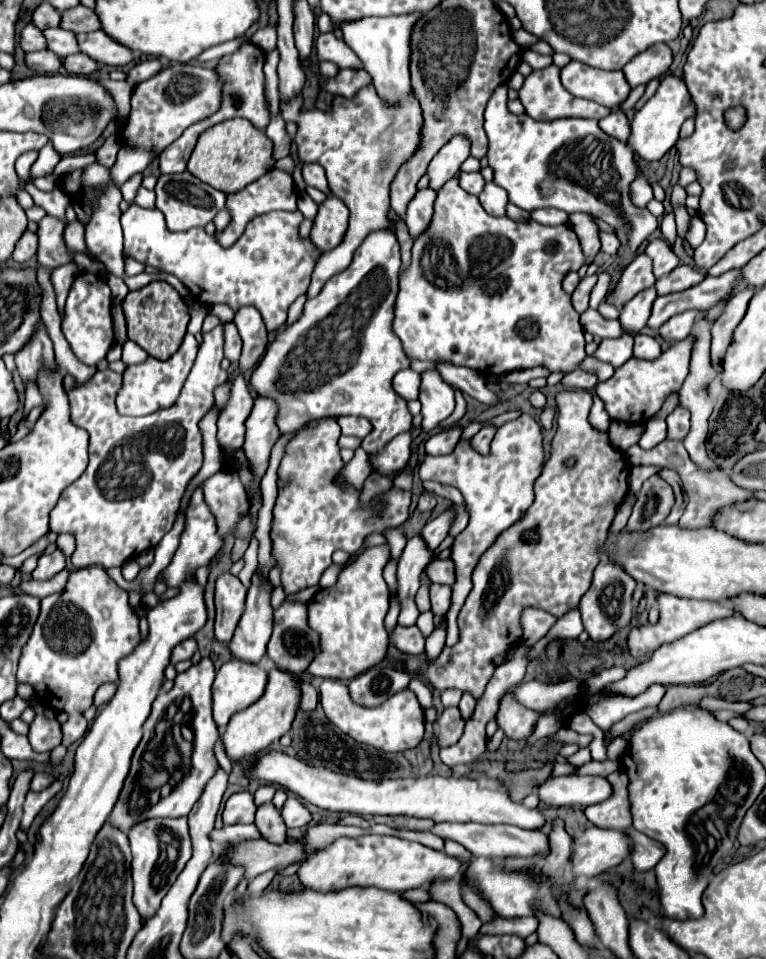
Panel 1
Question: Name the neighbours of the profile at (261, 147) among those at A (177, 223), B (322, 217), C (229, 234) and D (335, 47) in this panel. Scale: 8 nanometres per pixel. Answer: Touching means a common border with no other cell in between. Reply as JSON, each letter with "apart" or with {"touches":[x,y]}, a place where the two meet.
{"A":{"touches":[206,183]},"B":"apart","C":{"touches":[250,183]},"D":"apart"}

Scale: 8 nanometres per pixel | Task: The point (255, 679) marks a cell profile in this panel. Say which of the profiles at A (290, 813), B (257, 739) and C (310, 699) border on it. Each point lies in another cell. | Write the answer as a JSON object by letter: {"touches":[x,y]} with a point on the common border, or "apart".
{"A":"apart","B":{"touches":[248,705]},"C":"apart"}

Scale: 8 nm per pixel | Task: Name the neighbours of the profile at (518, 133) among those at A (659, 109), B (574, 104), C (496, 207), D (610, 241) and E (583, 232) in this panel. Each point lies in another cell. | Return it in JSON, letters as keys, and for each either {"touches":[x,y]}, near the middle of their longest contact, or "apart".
{"A":{"touches":[632,150]},"B":{"touches":[560,117]},"C":{"touches":[503,189]},"D":{"touches":[619,244]},"E":{"touches":[582,212]}}

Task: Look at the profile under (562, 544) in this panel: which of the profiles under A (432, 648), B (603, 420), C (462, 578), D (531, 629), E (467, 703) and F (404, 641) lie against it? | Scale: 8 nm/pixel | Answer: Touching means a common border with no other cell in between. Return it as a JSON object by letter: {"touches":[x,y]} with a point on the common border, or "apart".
{"A":{"touches":[435,660]},"B":{"touches":[589,420]},"C":{"touches":[487,550]},"D":{"touches":[538,608]},"E":{"touches":[471,694]},"F":{"touches":[404,653]}}

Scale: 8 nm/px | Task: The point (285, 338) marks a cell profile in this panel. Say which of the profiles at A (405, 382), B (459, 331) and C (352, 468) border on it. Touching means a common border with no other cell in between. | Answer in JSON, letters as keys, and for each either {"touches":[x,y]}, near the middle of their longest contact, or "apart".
{"A":{"touches":[393,386]},"B":{"touches":[393,317]},"C":{"touches":[365,450]}}

